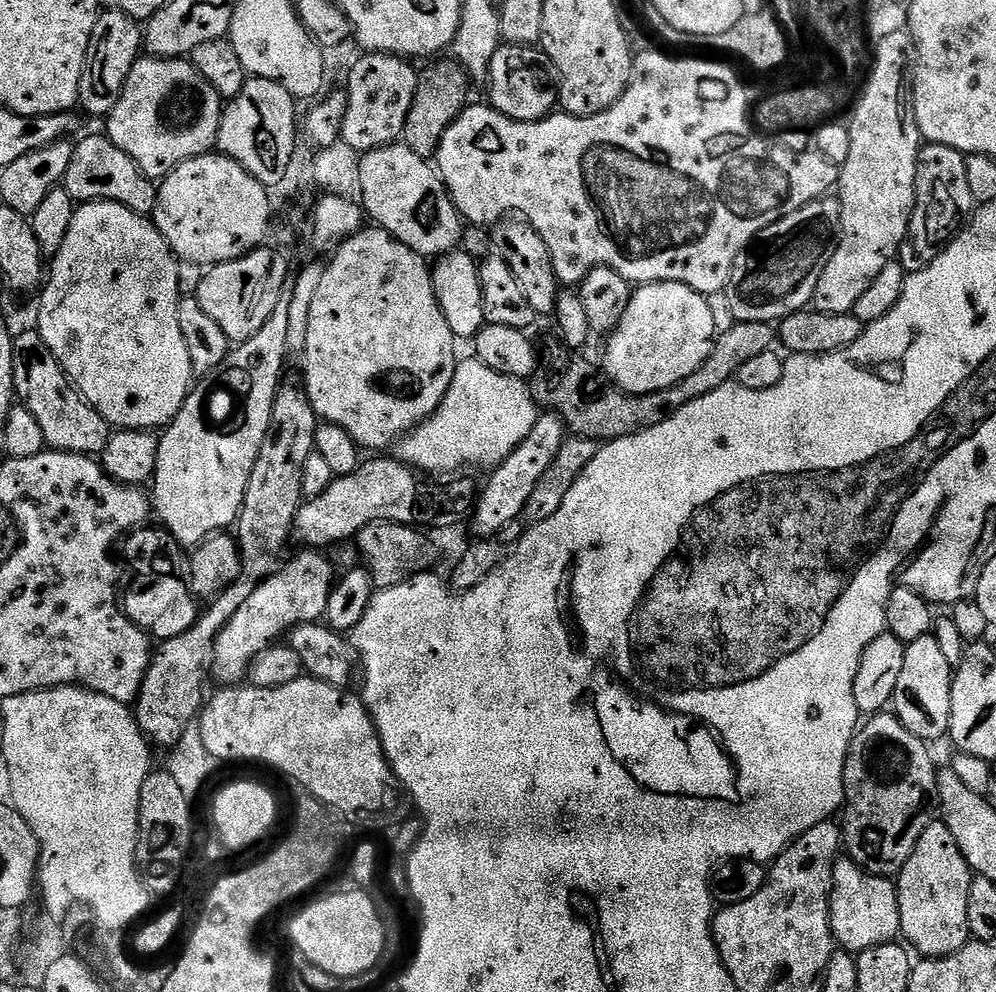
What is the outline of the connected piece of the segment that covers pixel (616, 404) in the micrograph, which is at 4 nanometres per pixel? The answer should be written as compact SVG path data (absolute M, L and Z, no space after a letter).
M736 322L731 326L733 328L728 328L725 332L723 329L717 335L712 345L712 353L706 358L706 362L702 362L702 366L698 366L698 370L694 370L694 374L682 378L682 382L666 390L641 396L631 396L615 386L599 384L596 380L588 384L591 366L580 360L572 361L573 353L563 343L548 344L542 348L542 359L530 377L537 405L541 409L559 414L571 435L585 436L597 442L626 440L634 438L640 432L650 432L654 426L667 424L671 416L678 414L682 406L694 402L694 398L702 398L702 394L710 394L710 390L718 390L718 386L729 383L745 362L750 362L750 358L773 347L772 324Z

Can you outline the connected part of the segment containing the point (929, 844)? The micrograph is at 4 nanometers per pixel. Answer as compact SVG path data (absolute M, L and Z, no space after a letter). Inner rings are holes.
M942 822L929 824L914 846L914 854L910 854L906 866L902 866L899 876L894 880L900 936L908 939L907 943L913 949L916 947L921 957L949 956L969 943L968 903L973 879L972 867L966 858L962 858L962 850L958 850L954 834L950 834Z

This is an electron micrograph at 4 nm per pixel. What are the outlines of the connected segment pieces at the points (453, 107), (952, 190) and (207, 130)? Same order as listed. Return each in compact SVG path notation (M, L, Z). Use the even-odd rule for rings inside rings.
M450 58L444 59L433 61L432 66L419 73L414 102L411 104L410 114L407 115L402 137L403 143L408 148L427 160L435 157L440 148L441 139L445 136L445 130L467 108L468 88L472 86L468 73L458 62Z
M925 143L920 149L918 170L916 171L916 209L912 212L912 221L908 227L908 237L902 242L898 262L905 273L911 274L930 266L945 244L965 227L966 221L973 215L974 201L970 194L970 185L966 179L966 162L963 152L950 146Z
M141 58L130 70L124 93L118 98L112 113L106 117L106 135L118 146L151 180L161 181L172 173L182 162L195 156L207 156L216 148L216 139L220 129L220 119L224 113L224 104L218 90L198 74L198 70L187 59L161 60L159 58Z

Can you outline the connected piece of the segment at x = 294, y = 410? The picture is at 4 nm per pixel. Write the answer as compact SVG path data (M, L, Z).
M281 383L278 394L274 398L274 410L270 414L270 430L262 442L262 450L258 450L258 458L254 462L254 470L248 479L244 501L240 507L240 519L234 525L234 536L240 545L240 577L225 592L215 597L209 603L212 605L205 612L203 609L197 615L194 626L190 626L186 634L178 634L178 638L163 641L153 651L152 661L146 670L146 678L142 682L140 692L136 695L134 701L136 725L157 749L175 749L180 744L183 734L186 733L186 726L190 726L190 722L199 717L206 700L204 679L210 676L212 655L218 634L222 634L230 618L234 618L234 614L242 610L246 598L250 598L250 594L258 590L260 583L268 580L282 567L282 560L279 560L279 556L283 554L284 547L288 544L288 536L290 540L296 523L296 512L305 499L302 490L302 469L306 466L306 458L310 458L310 454L316 447L318 427L318 417L312 408L312 403L308 400L307 392L299 383L288 383Z

